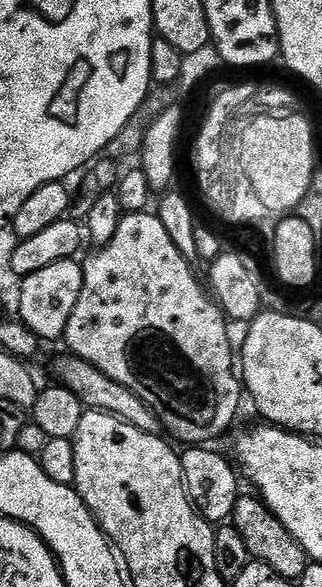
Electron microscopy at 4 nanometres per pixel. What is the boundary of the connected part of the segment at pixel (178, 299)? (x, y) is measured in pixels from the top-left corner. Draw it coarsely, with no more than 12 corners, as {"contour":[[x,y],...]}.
{"contour":[[152,212],[83,259],[62,339],[177,443],[231,428],[229,323]]}

